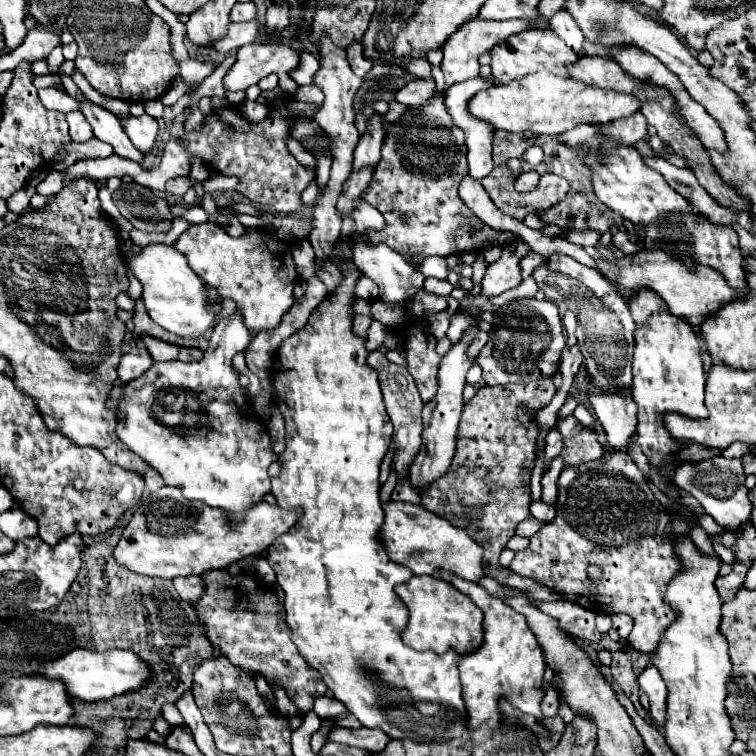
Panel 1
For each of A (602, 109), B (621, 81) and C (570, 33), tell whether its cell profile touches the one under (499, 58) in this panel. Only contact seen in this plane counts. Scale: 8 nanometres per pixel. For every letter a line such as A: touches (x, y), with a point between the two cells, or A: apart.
A: touches (531, 74)
B: touches (571, 63)
C: touches (563, 40)

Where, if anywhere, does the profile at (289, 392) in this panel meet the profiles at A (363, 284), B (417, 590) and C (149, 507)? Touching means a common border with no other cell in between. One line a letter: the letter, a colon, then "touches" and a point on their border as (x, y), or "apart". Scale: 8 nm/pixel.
A: touches (354, 286)
B: touches (408, 620)
C: touches (288, 529)

